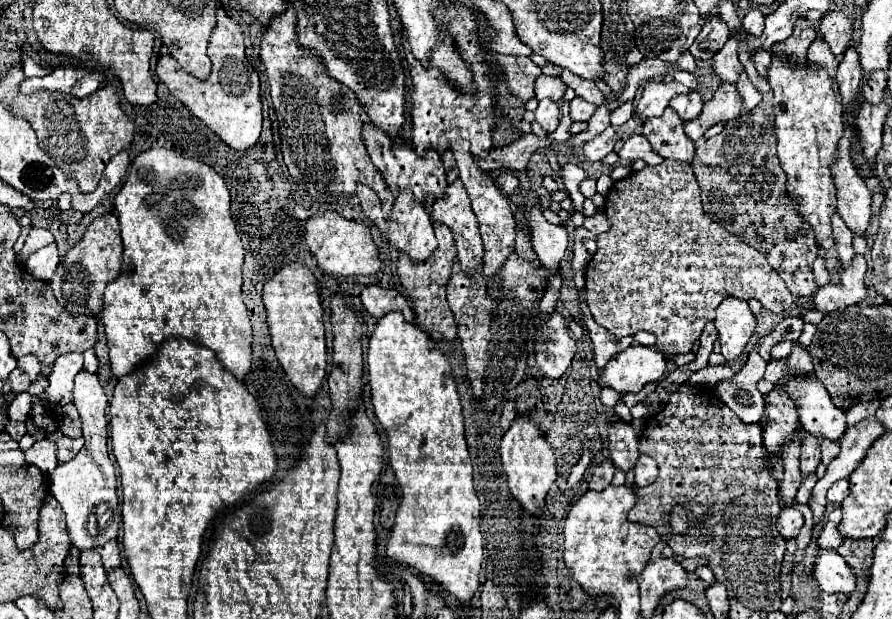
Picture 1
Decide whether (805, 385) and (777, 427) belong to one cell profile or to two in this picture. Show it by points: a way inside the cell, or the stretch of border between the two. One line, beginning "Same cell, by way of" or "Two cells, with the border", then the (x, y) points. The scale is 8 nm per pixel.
Two cells, with the border (783, 384), (785, 391), (797, 405), (797, 412), (799, 414), (799, 421), (801, 422), (803, 432)

